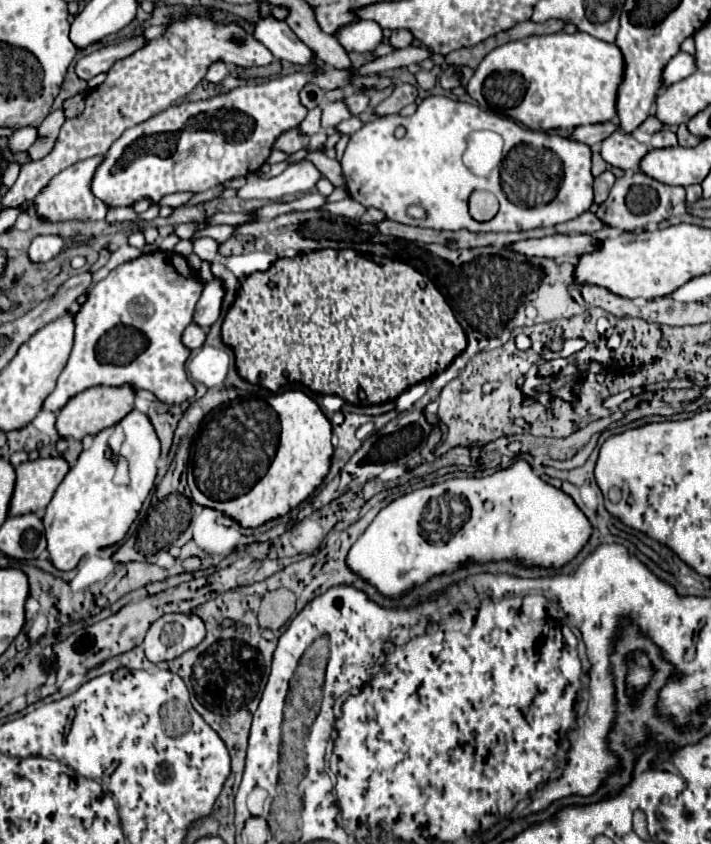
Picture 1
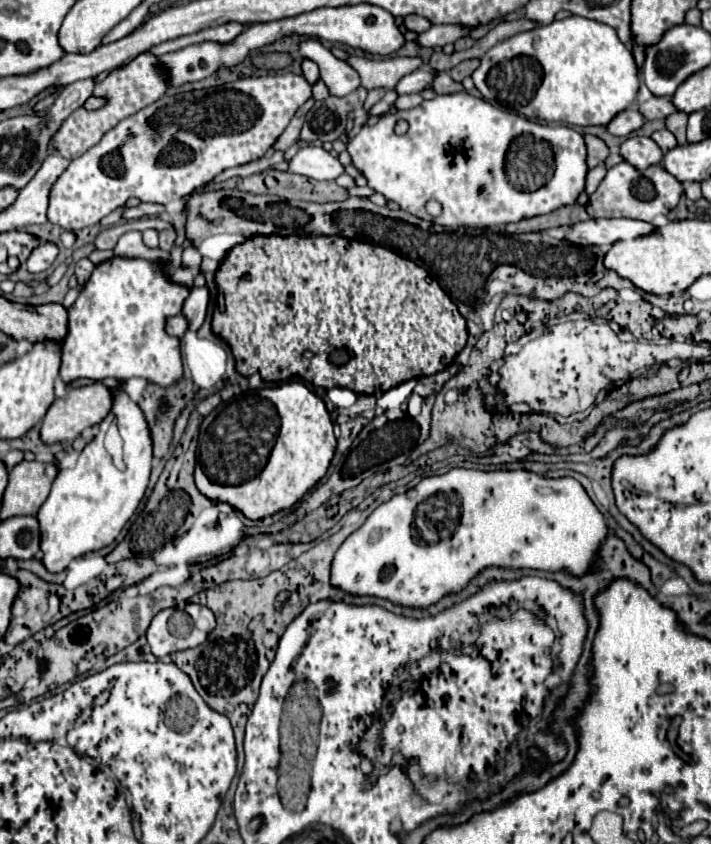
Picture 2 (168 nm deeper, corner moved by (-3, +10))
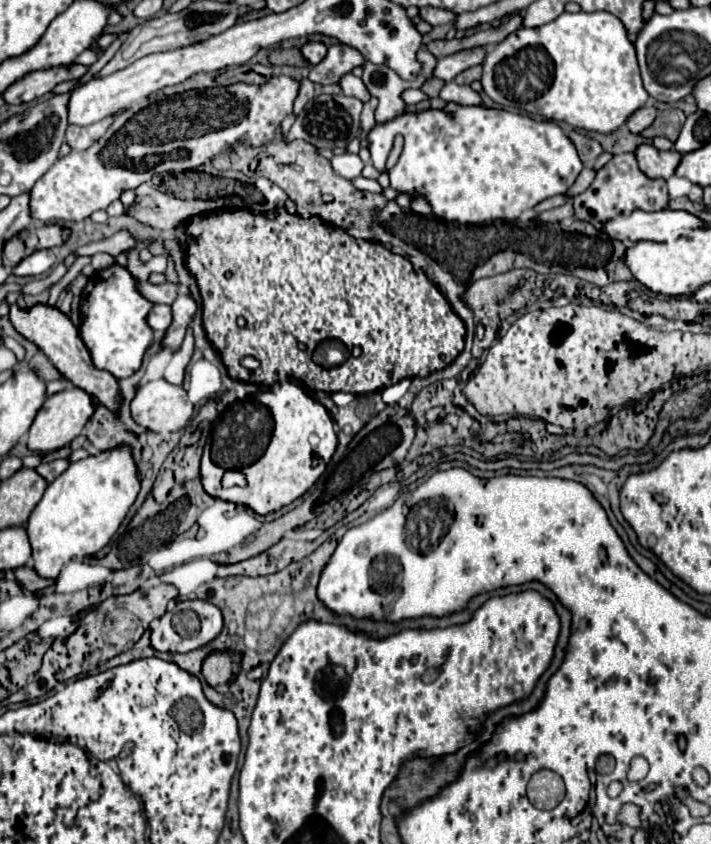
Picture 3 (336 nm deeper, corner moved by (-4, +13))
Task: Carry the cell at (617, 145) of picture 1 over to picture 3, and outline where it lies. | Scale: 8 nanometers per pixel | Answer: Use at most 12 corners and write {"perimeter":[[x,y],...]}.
{"perimeter":[[639,144],[635,158],[649,178],[669,178],[681,160],[677,150],[661,152]]}

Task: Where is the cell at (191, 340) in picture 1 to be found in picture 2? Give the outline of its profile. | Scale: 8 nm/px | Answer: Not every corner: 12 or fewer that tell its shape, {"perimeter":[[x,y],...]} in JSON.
{"perimeter":[[184,315],[166,319],[166,333],[182,337],[188,329]]}

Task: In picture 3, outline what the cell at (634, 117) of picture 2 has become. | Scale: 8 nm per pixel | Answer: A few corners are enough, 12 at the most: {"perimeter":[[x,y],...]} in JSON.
{"perimeter":[[651,104],[629,116],[627,128],[639,134],[655,120],[657,110]]}

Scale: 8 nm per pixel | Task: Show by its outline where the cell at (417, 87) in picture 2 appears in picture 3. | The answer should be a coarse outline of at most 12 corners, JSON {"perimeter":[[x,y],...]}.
{"perimeter":[[483,48],[463,50],[437,60],[433,76],[453,80],[459,72],[481,64]]}

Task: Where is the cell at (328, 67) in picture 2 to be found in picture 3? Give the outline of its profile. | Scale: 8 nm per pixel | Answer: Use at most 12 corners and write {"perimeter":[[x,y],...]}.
{"perimeter":[[343,76],[339,80],[341,92],[345,96],[355,96],[367,102],[369,90],[363,80],[353,76]]}

